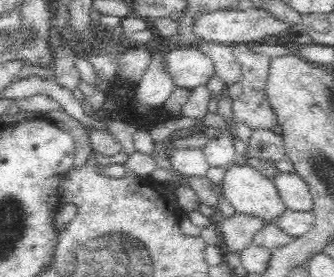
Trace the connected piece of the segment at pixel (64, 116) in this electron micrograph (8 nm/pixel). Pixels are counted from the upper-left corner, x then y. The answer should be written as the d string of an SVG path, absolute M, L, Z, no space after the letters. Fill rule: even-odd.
M63 109L45 112L43 118L70 133L75 140L76 152L69 170L84 168L90 156L88 129Z

